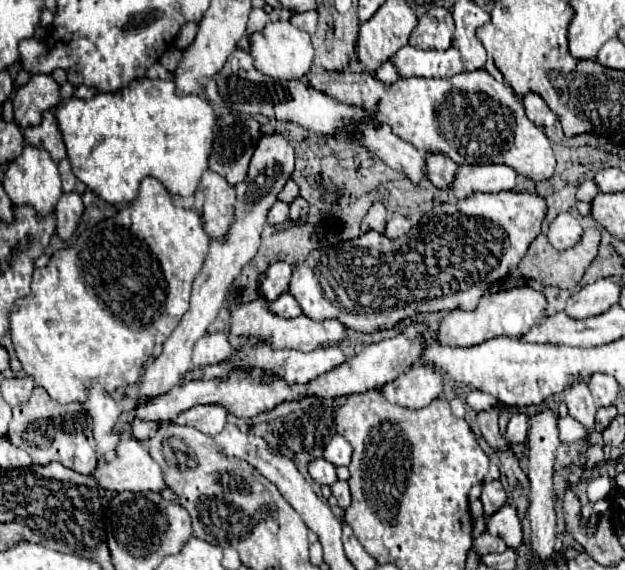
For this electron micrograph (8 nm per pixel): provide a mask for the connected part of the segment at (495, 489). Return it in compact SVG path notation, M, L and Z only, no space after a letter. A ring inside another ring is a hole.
M492 480L492 482L482 484L480 500L484 504L484 518L490 518L490 514L494 514L496 510L500 510L506 504L508 496L506 496L506 490L502 488L500 480Z

